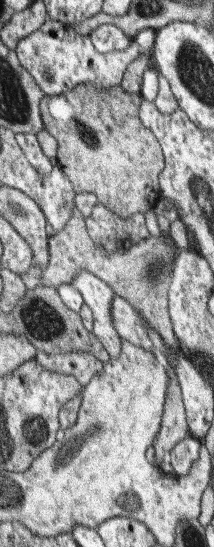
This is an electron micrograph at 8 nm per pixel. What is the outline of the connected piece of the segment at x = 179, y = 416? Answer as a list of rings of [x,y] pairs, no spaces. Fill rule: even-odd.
[[[171,364],[165,365],[169,375],[169,393],[165,400],[164,413],[161,419],[161,429],[155,436],[153,443],[155,451],[155,462],[153,466],[160,465],[165,455],[171,452],[177,443],[187,437],[188,423],[186,412],[183,405],[182,393],[178,373]]]

